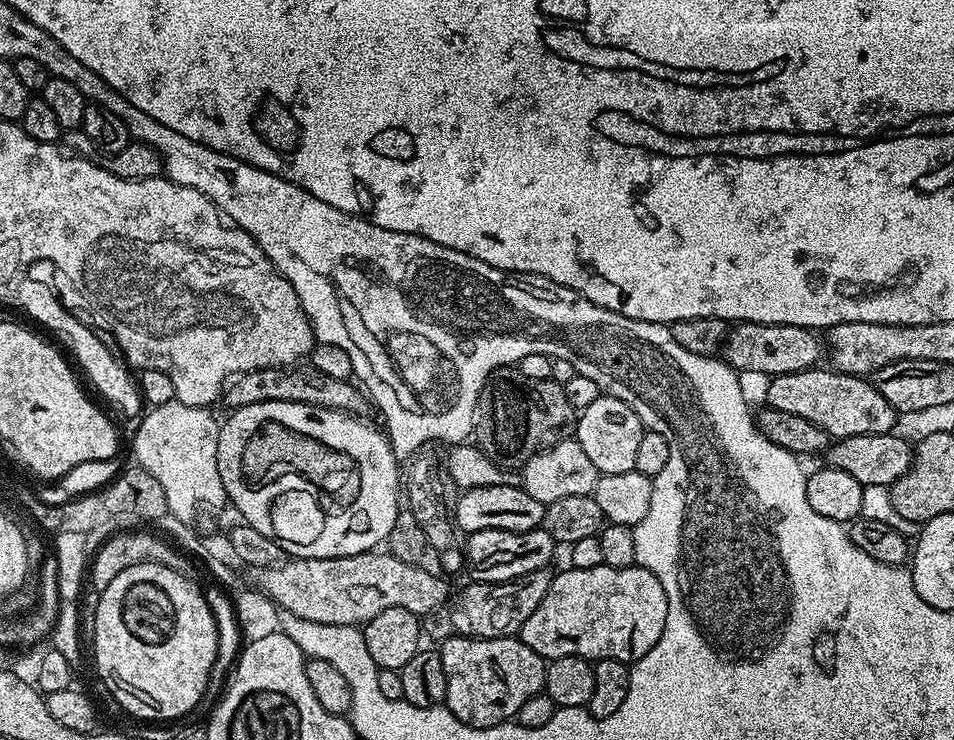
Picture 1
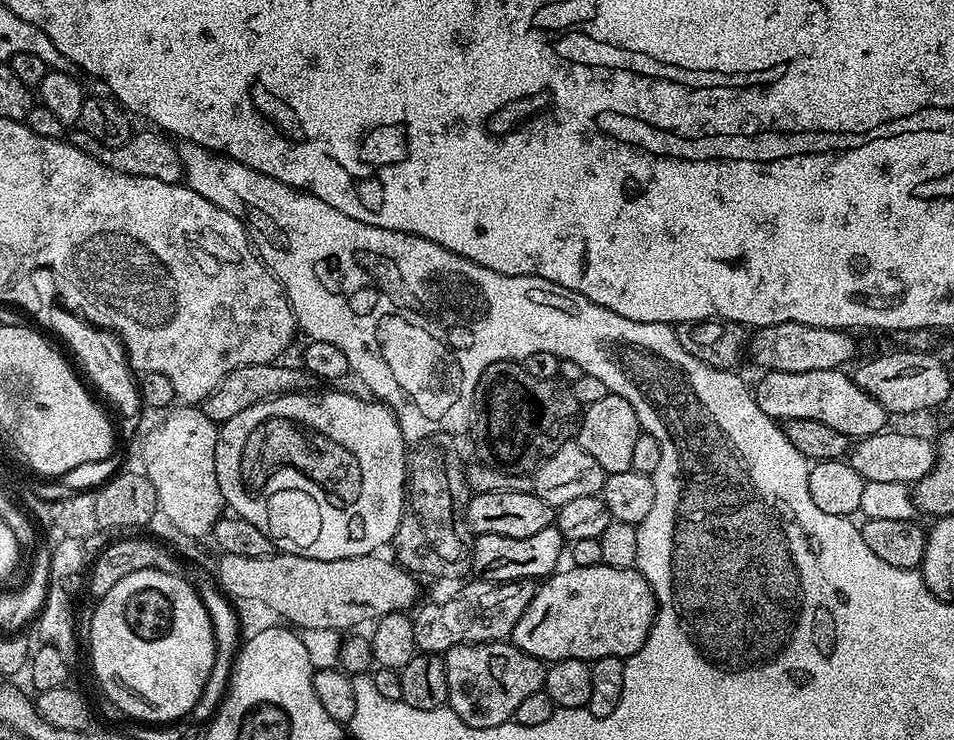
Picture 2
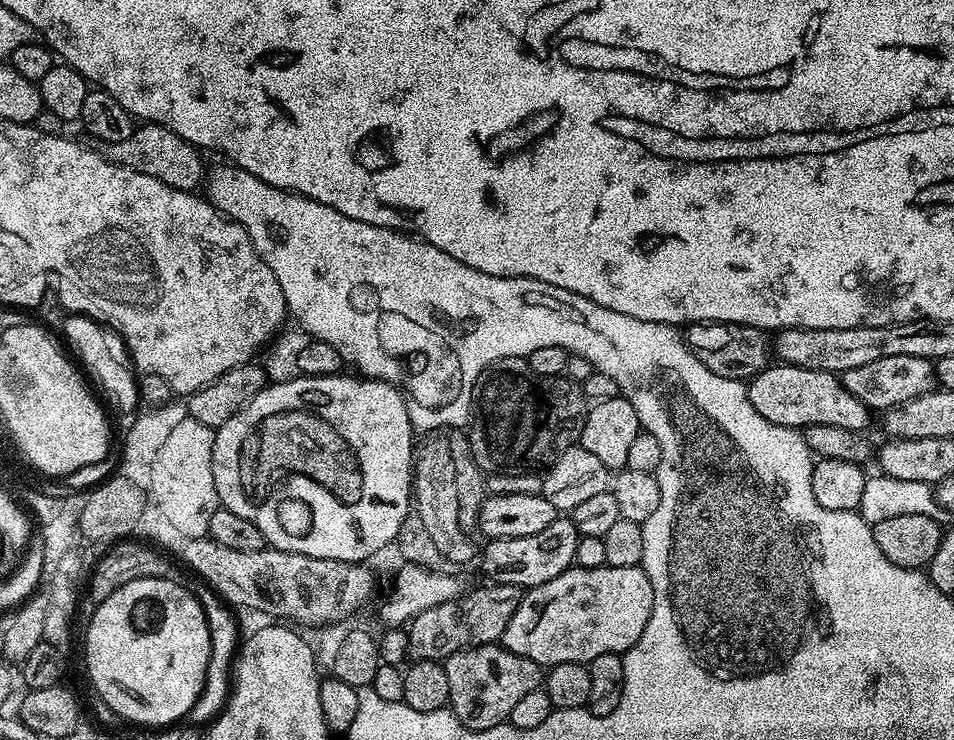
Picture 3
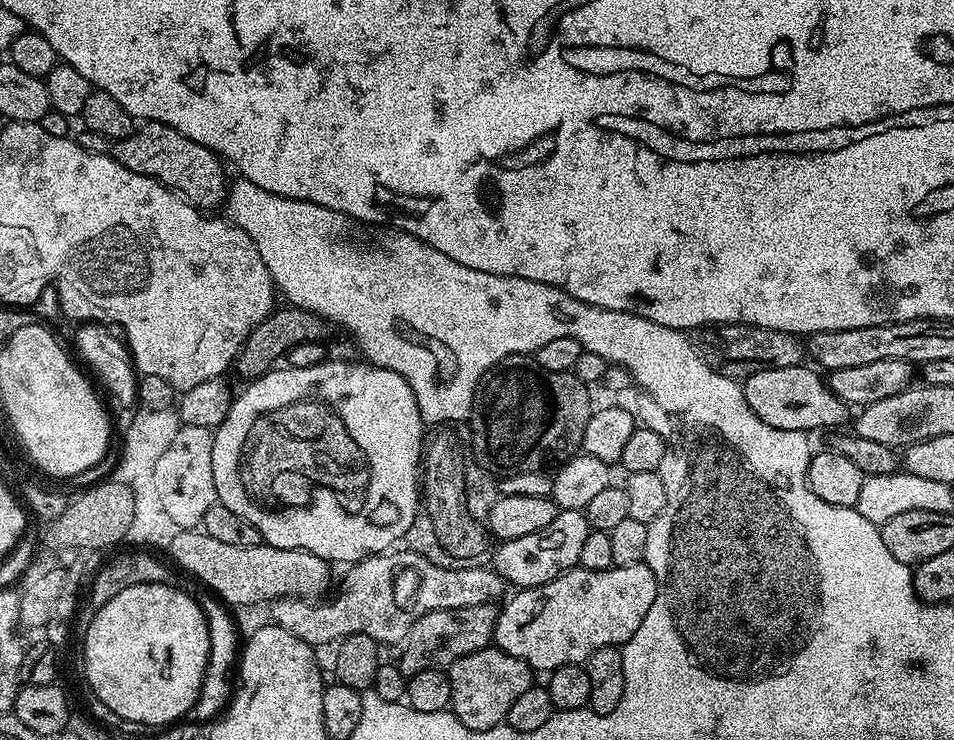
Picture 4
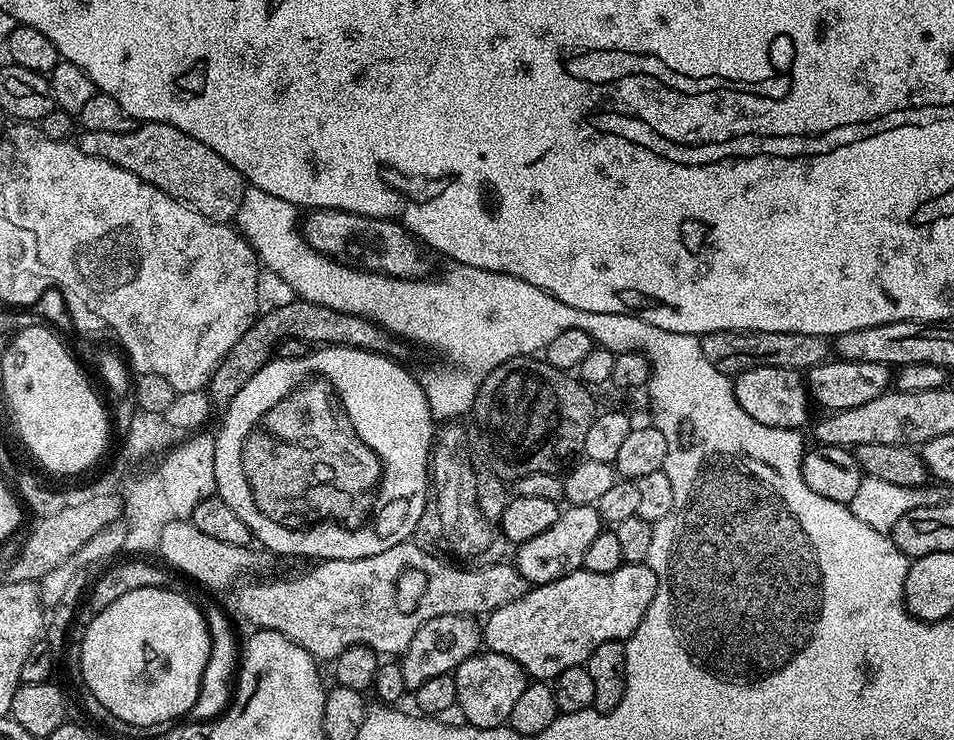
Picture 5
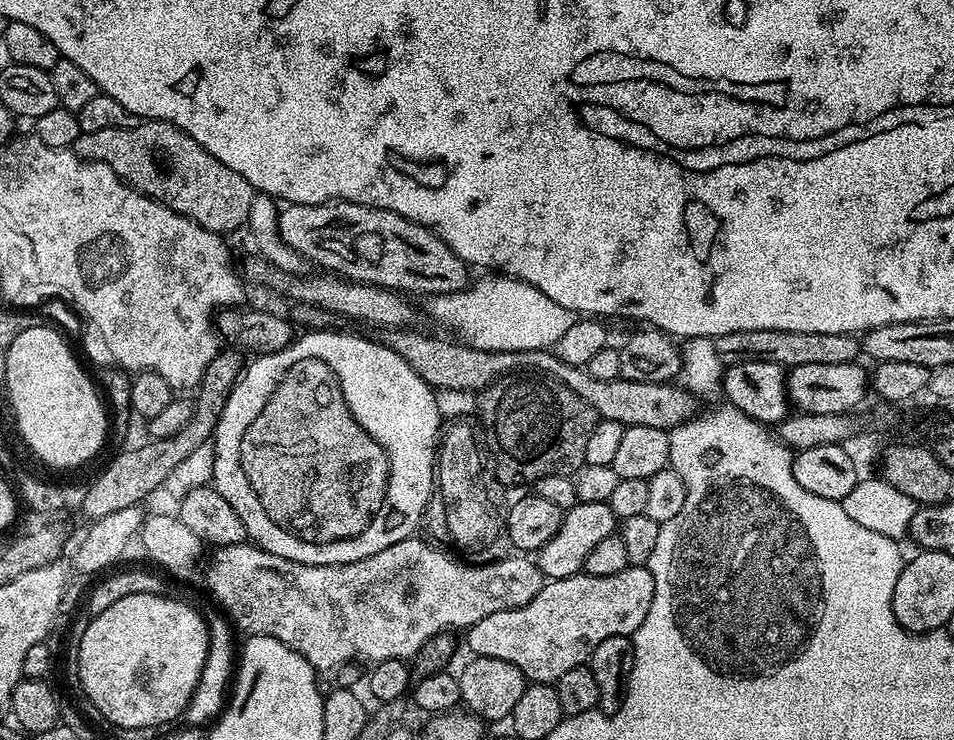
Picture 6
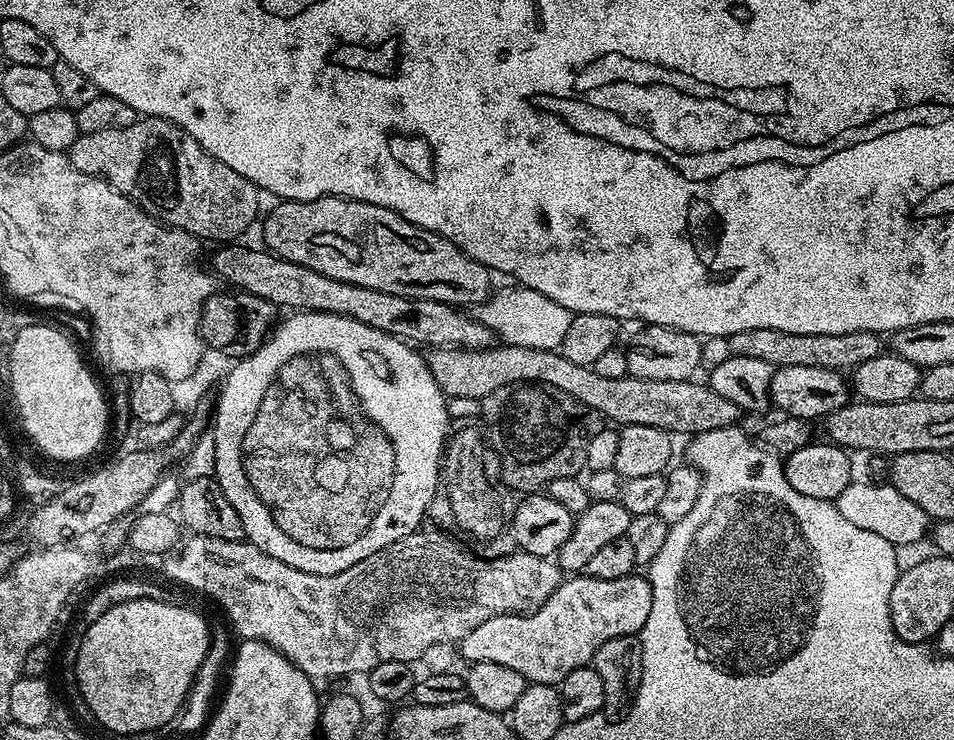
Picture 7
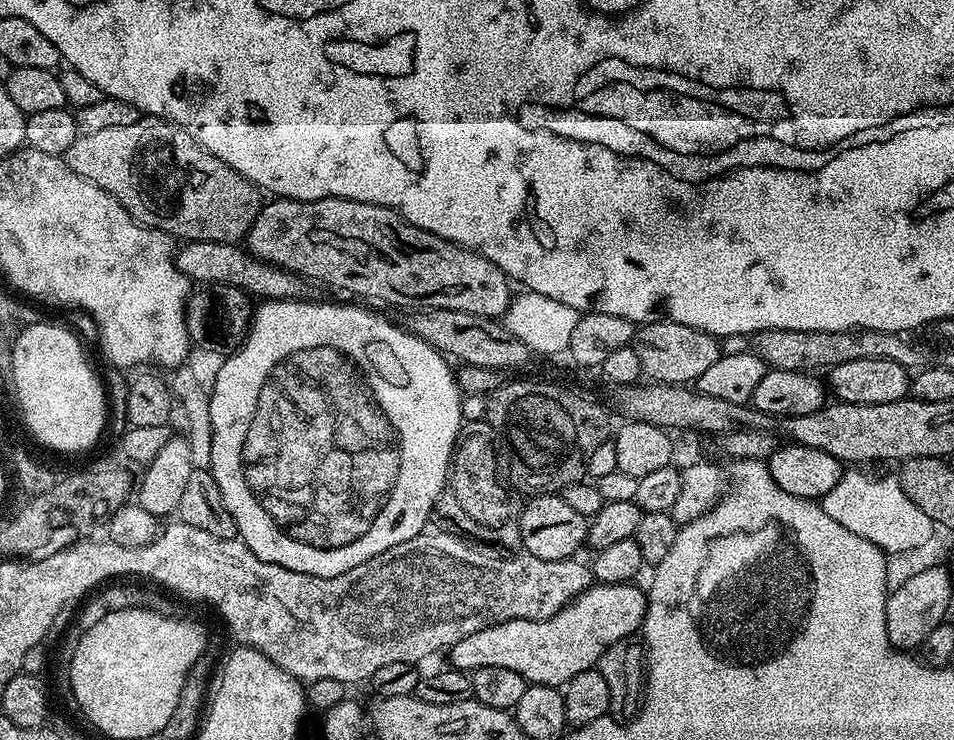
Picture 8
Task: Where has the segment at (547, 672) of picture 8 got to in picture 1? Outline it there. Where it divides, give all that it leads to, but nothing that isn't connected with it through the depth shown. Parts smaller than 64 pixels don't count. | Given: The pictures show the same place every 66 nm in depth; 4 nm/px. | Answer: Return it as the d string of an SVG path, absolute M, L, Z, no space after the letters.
M605 564L594 566L590 570L582 570L571 566L565 572L557 571L552 578L550 590L546 590L546 598L538 602L538 610L526 618L520 628L518 638L530 650L534 650L545 661L551 662L567 656L582 656L585 660L617 660L629 666L636 663L642 654L647 654L662 638L662 626L666 626L666 590L662 590L662 582L650 574L650 570L639 566L630 568L611 568Z

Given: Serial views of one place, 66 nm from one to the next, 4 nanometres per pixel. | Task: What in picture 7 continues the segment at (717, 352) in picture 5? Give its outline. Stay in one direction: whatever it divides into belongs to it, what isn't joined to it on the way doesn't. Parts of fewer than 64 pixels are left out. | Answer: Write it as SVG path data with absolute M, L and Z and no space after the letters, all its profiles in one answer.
M759 328L742 330L727 337L728 351L742 358L759 358L761 362L770 362L773 369L786 366L822 366L835 372L844 372L856 368L862 362L881 355L881 337L875 332L847 332L846 334L790 334L782 330Z

